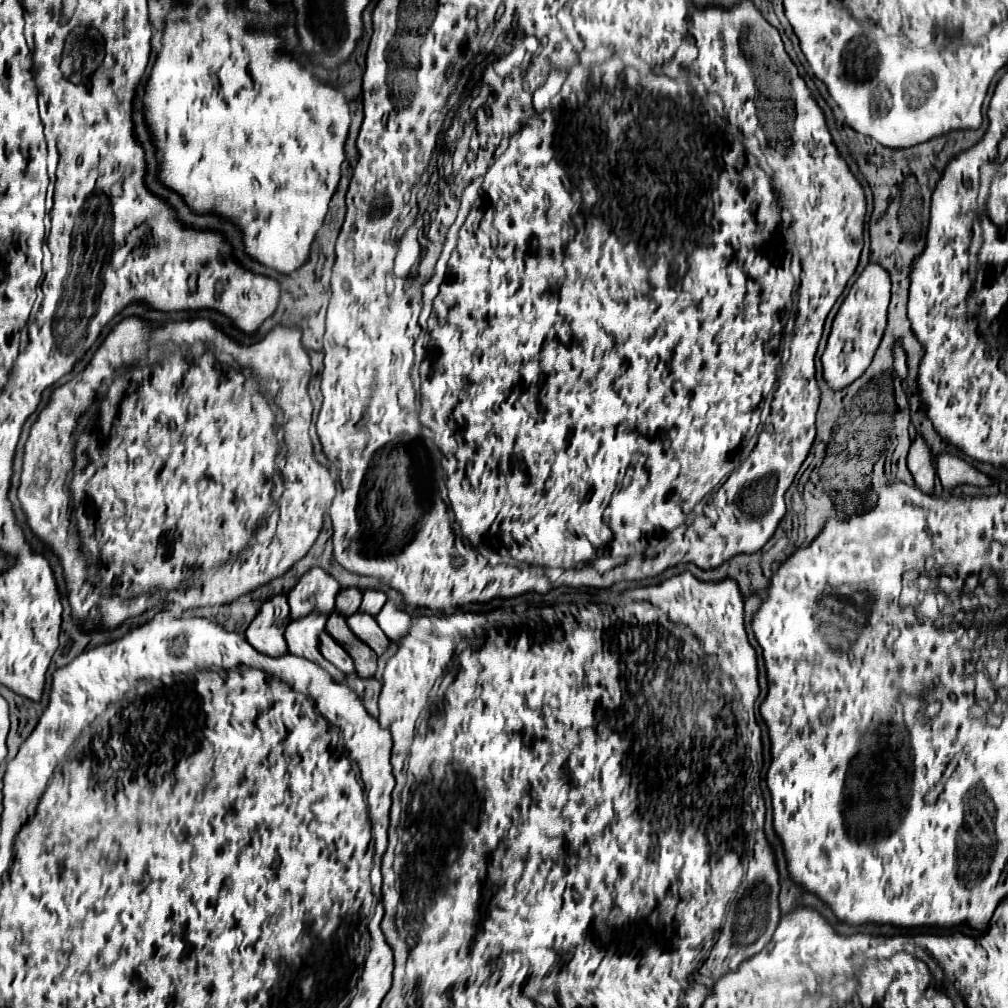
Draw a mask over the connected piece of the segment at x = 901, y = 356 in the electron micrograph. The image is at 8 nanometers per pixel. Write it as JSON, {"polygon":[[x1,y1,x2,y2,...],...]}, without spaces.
{"polygon":[[900,343,894,345,894,371,900,379,906,377,906,351,902,349]]}

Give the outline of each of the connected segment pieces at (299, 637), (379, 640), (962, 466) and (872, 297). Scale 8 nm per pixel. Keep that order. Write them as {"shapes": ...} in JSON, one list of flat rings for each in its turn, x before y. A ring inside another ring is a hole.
{"shapes":[[[316,613,314,615,306,615,302,619,294,619,290,621,288,629,286,629,286,643,288,643,288,651,292,655,310,659,312,663,318,663,318,667,322,667,324,671,328,671,336,681,344,683,346,675,340,673,330,661,326,661,318,649,318,639,320,633,324,631,326,625,326,615]],[[356,613,356,615,348,617,348,625,372,651,376,651,376,655,384,655,390,641,384,635,384,631,378,627,378,623,372,615]],[[948,453,936,457,936,473,938,473,944,489,954,489,956,485,964,485,964,483,978,485,978,487,984,487,984,485,992,483,976,467,972,467,966,461,962,461,958,457,952,457]],[[870,263,862,275,854,281,850,287,846,299,842,301,834,321,832,331,822,355,822,367,824,367,824,379,830,389,844,389,848,387,866,367,872,363,874,353,882,341,882,333,886,329,886,311,890,303,890,277,888,271,876,263],[846,343,852,345,850,351,846,351]]]}

